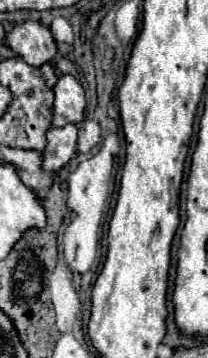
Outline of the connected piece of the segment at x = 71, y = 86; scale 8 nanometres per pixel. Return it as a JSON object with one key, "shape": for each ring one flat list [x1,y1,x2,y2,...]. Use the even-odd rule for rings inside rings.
{"shape":[[62,74,54,86,54,126,62,128,68,122,82,124,86,96,82,84,70,76]]}

